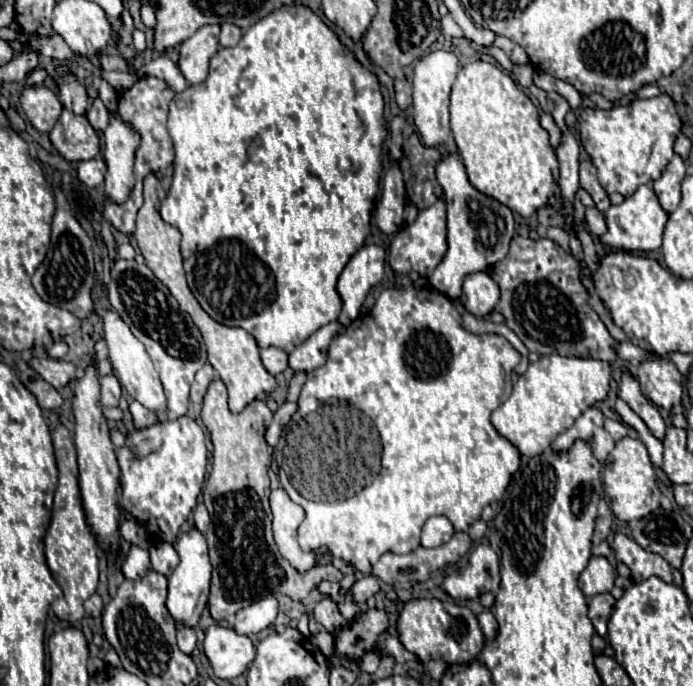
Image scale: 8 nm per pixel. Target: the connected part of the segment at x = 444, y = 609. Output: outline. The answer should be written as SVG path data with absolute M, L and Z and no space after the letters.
M396 591L386 593L386 599L398 607L398 639L410 651L416 653L422 661L426 659L442 659L450 665L468 663L480 653L484 645L484 633L478 625L476 615L454 601L440 599L410 599L400 601Z

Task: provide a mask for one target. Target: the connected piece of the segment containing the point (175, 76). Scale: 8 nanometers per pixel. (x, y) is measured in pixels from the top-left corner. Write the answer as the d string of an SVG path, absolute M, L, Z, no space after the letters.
M160 55L160 57L156 57L156 59L150 59L146 65L142 65L142 69L138 71L138 75L140 75L140 77L144 77L144 75L160 77L160 79L164 79L176 93L182 93L182 91L188 87L188 83L186 83L184 75L180 73L178 65L174 65L174 63L172 63L168 57L164 57L164 55Z

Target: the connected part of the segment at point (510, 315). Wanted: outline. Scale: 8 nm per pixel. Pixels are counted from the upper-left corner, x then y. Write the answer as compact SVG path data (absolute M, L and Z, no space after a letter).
M516 235L510 243L510 253L492 267L492 279L500 285L502 297L494 307L506 317L506 325L520 337L528 351L538 355L568 355L568 357L590 357L602 361L616 361L616 347L620 345L600 321L600 317L588 305L586 287L580 283L580 261L566 253L560 245L550 239L530 239Z

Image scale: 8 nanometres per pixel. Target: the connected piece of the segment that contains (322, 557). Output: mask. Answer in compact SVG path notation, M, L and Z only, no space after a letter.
M274 489L270 495L272 507L272 531L274 541L280 553L294 565L294 567L316 567L316 565L330 565L332 555L326 547L318 551L302 551L296 541L296 529L304 519L304 509L294 503L282 489Z

